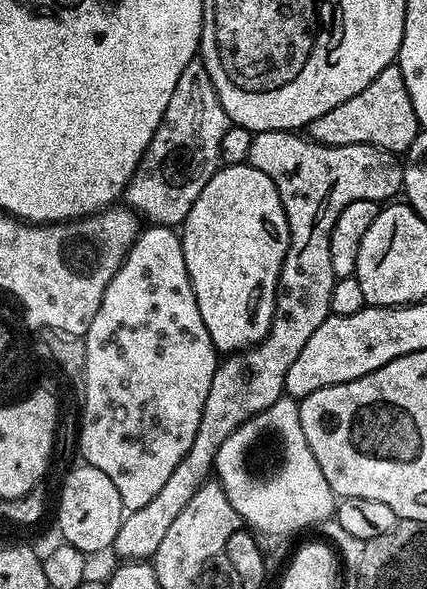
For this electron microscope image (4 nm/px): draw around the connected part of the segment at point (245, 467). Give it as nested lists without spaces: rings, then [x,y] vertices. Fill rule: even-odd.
[[[282,395],[266,411],[253,416],[243,423],[219,447],[215,466],[216,480],[220,481],[231,507],[241,516],[242,522],[250,530],[270,533],[281,537],[284,533],[297,533],[308,525],[317,525],[334,516],[335,495],[319,471],[319,463],[311,453],[311,447],[304,438],[302,423],[299,420],[299,403],[296,398]],[[271,435],[281,441],[281,458],[270,467],[269,473],[256,473],[253,470],[253,452],[257,449],[261,437]]]

